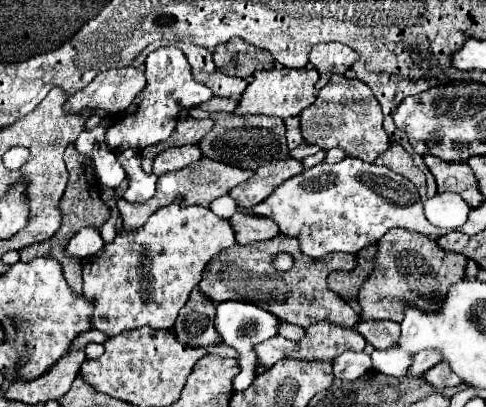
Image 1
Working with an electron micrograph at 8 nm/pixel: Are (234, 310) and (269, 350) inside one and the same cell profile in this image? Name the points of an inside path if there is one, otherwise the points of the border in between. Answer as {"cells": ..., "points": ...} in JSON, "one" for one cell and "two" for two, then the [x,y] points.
{"cells":"two","points":[[257,374],[256,347],[260,345],[260,343],[263,343],[264,341],[269,341],[270,339],[272,339],[272,337],[277,337],[279,334]]}

